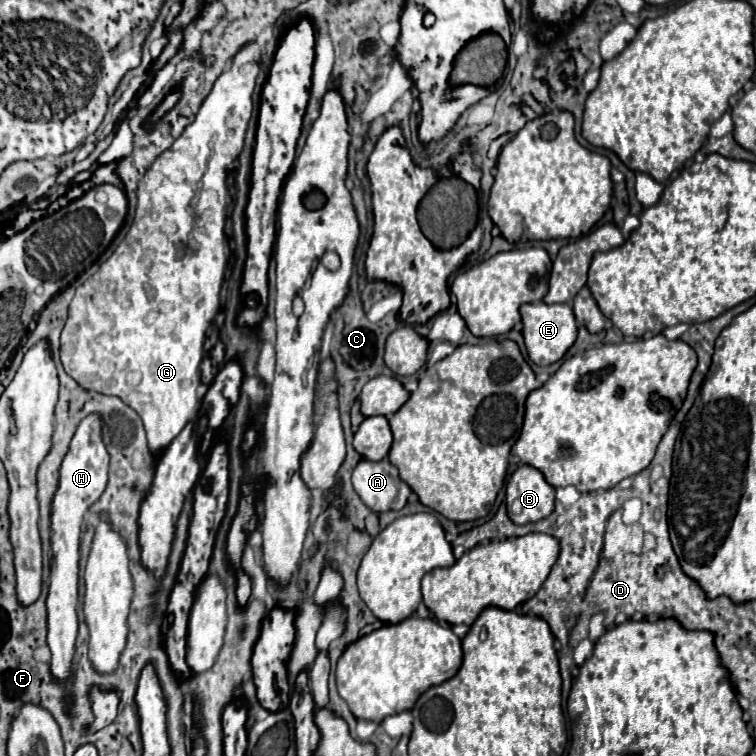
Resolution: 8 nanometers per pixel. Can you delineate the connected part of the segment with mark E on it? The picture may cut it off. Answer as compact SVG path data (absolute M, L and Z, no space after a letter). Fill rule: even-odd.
M530 302L520 308L522 314L522 336L528 350L528 358L538 366L548 366L558 362L566 350L574 344L578 326L574 320L574 312L570 304L544 304L544 302Z

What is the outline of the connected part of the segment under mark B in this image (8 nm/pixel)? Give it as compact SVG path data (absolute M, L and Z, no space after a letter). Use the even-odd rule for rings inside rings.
M520 466L506 484L506 505L514 524L538 522L554 510L554 486L532 466Z

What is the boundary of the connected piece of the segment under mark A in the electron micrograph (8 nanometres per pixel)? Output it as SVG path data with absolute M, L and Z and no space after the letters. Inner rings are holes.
M360 460L352 472L356 494L372 512L402 510L410 496L410 488L398 478L398 470L388 462Z

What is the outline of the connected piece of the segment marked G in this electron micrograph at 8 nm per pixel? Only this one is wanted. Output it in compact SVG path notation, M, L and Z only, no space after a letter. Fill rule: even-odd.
M254 40L246 42L234 54L230 70L222 72L214 82L194 122L188 124L172 148L162 152L148 168L136 190L138 208L130 232L100 270L78 286L60 336L60 360L66 374L82 388L118 396L134 408L144 422L148 448L156 456L160 456L164 446L184 430L188 418L198 416L198 364L202 360L204 334L220 306L220 286L228 264L224 234L226 208L230 202L226 190L226 166L238 158L244 144L260 58L260 44Z

